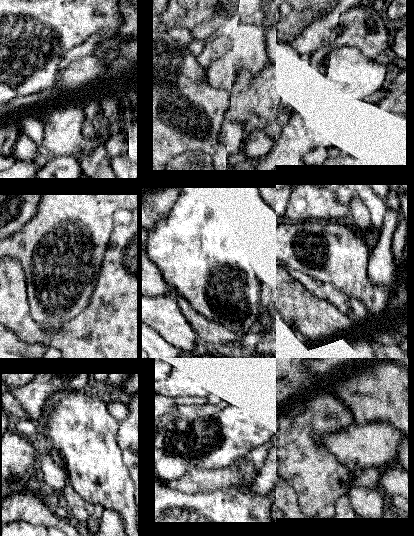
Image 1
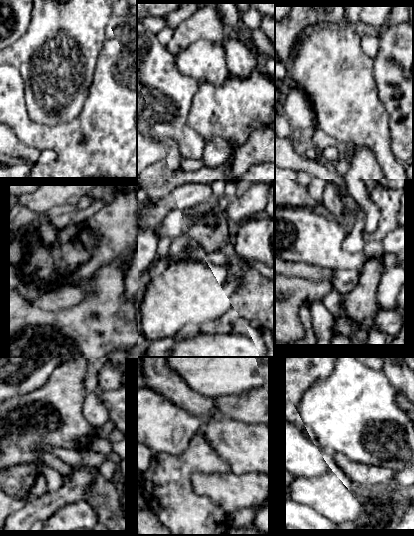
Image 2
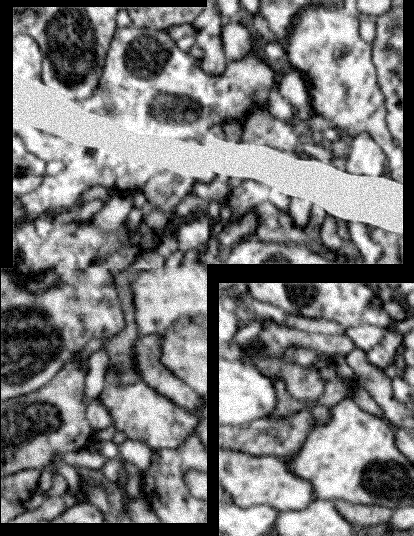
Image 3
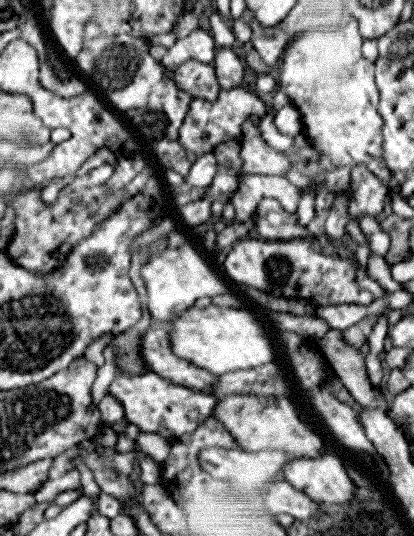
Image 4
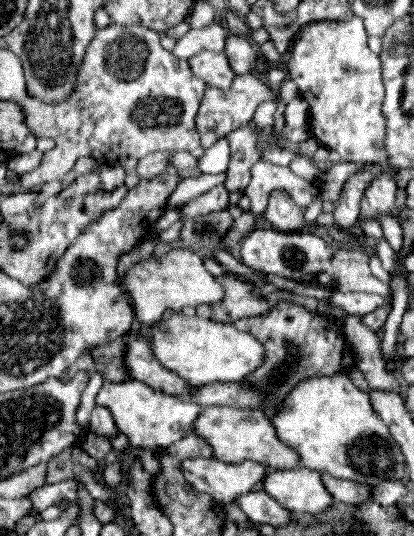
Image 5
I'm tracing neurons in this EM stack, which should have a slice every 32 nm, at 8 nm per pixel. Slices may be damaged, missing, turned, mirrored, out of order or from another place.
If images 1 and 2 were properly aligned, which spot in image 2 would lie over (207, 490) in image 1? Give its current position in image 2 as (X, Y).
(69, 310)

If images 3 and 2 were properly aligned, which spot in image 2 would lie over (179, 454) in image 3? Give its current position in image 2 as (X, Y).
(180, 456)

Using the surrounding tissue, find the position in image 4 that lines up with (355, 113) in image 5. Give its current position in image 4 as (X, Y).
(347, 119)

